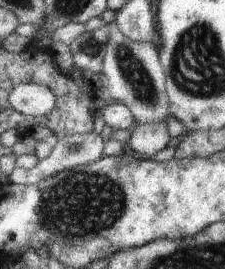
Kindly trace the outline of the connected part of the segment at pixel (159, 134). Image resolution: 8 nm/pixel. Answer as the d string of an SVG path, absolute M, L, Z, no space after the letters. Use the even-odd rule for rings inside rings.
M142 123L134 127L130 139L124 144L137 157L152 158L161 149L164 149L172 139L168 123Z

